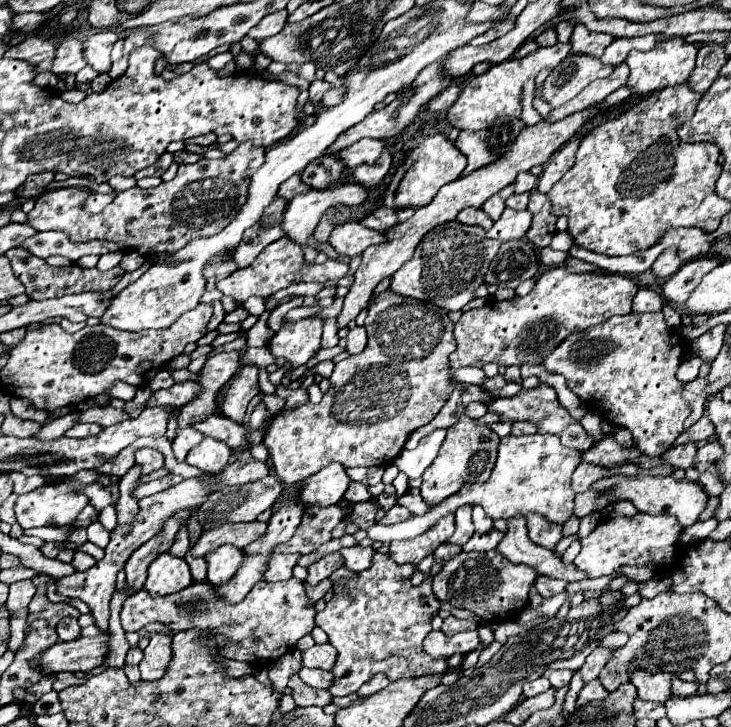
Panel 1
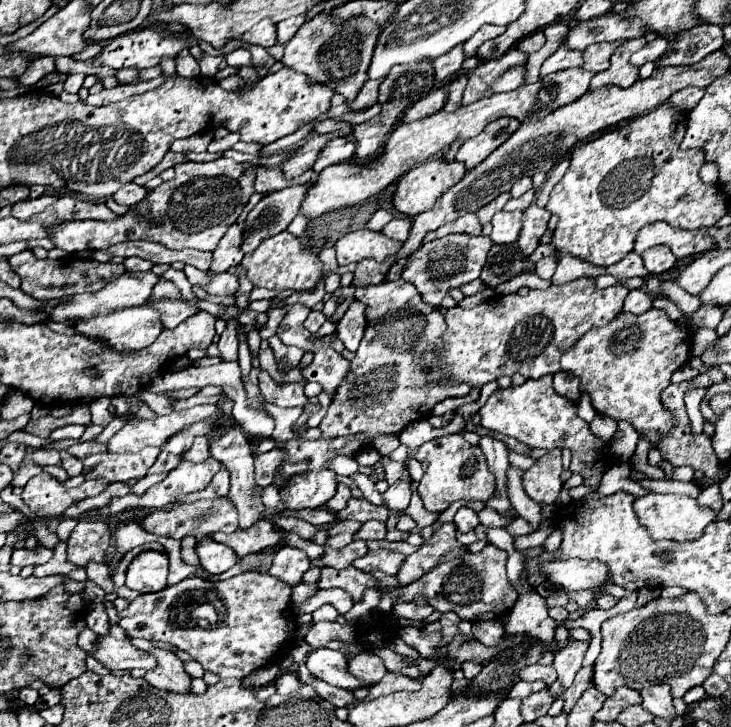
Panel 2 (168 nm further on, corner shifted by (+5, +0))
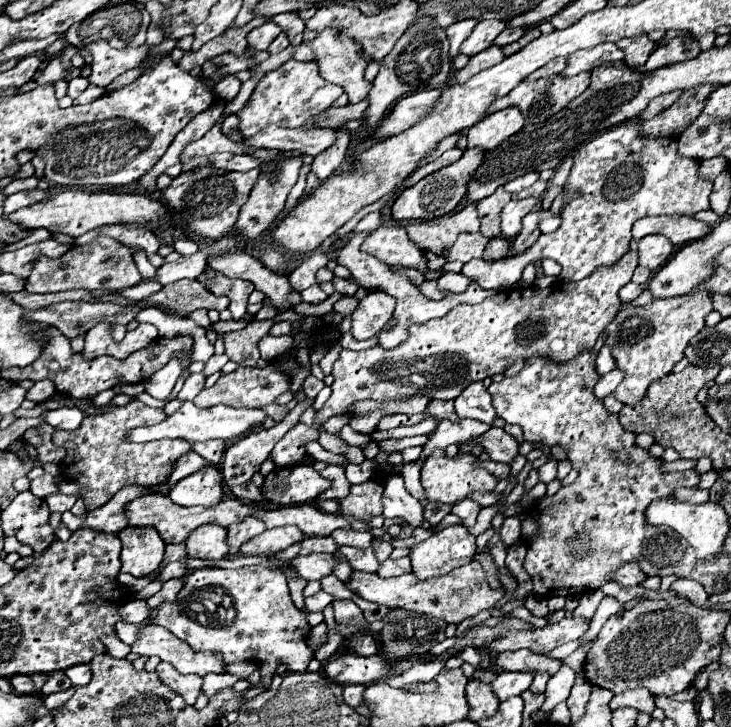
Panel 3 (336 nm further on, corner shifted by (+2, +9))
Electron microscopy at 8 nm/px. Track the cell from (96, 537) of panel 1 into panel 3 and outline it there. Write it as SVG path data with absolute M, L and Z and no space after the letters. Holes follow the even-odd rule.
M203 468L175 484L169 498L179 506L215 506L223 500L223 476L217 468Z

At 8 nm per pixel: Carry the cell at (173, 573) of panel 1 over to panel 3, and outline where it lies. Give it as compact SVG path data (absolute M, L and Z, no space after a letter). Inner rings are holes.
M127 526L119 532L119 540L123 544L121 572L129 572L133 576L149 576L159 568L165 542L155 528Z

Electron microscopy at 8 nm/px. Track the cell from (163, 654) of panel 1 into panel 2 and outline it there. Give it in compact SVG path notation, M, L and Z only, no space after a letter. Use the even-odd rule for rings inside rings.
M152 647L148 651L156 659L156 667L146 671L144 675L144 679L150 685L168 689L168 691L176 691L176 693L190 691L190 675L184 671L184 665L174 651L160 649L160 647Z

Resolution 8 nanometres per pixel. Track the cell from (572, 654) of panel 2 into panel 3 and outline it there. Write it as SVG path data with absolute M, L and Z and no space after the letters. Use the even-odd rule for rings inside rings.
M595 590L595 592L583 594L583 596L581 596L581 602L579 602L579 606L577 606L577 608L575 608L575 612L573 612L573 616L581 616L581 618L587 618L587 620L591 620L603 596L605 596L605 594L603 594L601 590Z

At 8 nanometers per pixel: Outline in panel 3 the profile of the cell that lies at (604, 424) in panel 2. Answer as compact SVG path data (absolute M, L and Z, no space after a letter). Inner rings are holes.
M619 368L611 370L611 372L605 374L605 376L599 380L599 384L595 386L595 396L599 396L599 398L609 396L609 394L621 384L621 380L623 380L623 370L619 370Z

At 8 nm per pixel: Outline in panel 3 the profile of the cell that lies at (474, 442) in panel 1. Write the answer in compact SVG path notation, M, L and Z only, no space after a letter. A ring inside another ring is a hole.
M435 450L423 464L421 468L421 484L425 488L425 496L435 502L445 502L445 504L455 504L463 498L467 498L473 492L489 492L495 488L497 480L483 468L479 468L479 458L465 454L465 456L455 456L447 458L443 450Z

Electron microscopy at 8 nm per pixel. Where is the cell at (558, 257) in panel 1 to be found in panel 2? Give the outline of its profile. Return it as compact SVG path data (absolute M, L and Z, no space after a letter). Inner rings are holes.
M544 257L534 265L534 271L542 277L542 279L550 279L556 271L556 259L554 257Z

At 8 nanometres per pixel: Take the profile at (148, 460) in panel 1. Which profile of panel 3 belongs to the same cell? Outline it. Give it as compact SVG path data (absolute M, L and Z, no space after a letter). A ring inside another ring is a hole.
M135 400L129 406L113 408L103 414L85 416L77 430L55 430L53 444L65 448L65 458L61 460L61 474L69 482L77 482L83 488L83 500L87 512L107 504L121 488L141 486L147 492L161 492L167 496L167 480L173 472L175 462L191 452L191 442L187 440L161 440L149 444L133 444L127 440L131 428L159 423L166 418L162 409L149 408Z

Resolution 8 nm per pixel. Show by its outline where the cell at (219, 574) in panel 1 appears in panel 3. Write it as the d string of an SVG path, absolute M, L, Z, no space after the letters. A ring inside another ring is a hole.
M205 524L187 536L185 550L189 558L207 558L207 560L225 558L229 552L227 530L217 524Z

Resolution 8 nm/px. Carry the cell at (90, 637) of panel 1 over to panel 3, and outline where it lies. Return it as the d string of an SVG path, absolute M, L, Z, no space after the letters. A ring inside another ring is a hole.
M161 626L141 628L139 640L131 646L131 650L139 656L159 656L181 674L221 674L227 668L219 652L195 652L189 644L181 642Z

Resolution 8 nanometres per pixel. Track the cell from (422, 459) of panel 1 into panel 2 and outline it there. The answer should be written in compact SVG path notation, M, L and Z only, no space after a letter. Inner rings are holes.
M400 481L398 485L392 485L388 487L386 493L382 493L384 501L386 501L386 507L388 509L396 509L396 511L404 511L410 503L410 481Z

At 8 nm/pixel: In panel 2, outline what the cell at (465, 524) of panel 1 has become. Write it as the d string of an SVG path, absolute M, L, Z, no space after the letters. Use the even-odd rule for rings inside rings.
M460 507L456 517L454 517L454 523L456 523L456 529L460 533L468 533L468 531L474 531L476 525L478 525L478 517L474 513L474 509L470 507Z

